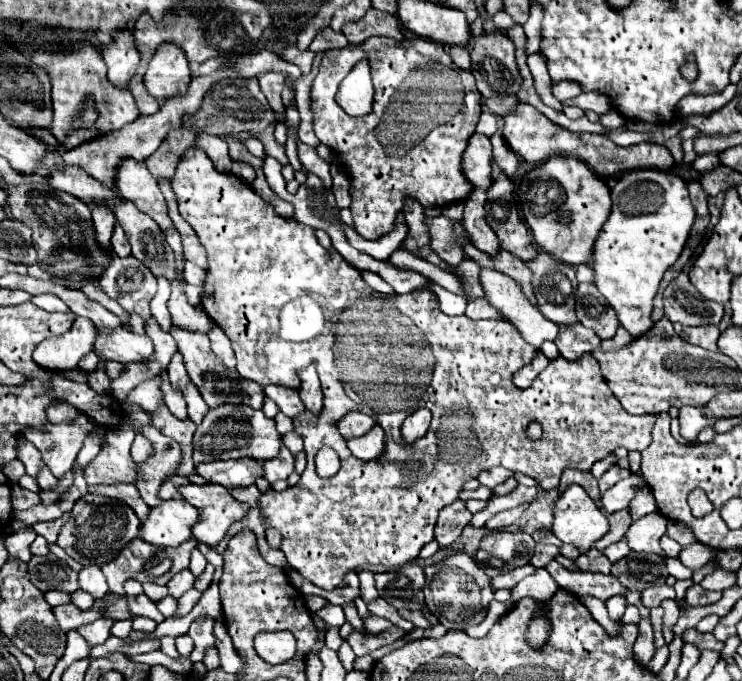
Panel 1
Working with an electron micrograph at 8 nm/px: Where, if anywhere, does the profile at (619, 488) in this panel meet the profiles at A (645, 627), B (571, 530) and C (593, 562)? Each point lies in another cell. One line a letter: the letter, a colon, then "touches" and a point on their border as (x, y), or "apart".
A: apart
B: touches (602, 509)
C: apart

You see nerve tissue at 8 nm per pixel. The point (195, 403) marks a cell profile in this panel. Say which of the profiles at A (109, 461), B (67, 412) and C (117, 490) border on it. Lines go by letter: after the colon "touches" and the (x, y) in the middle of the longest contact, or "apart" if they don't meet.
A: apart
B: apart
C: apart

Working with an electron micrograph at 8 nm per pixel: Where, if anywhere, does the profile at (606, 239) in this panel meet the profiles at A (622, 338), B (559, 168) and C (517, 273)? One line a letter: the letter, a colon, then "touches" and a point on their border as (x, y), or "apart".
A: touches (627, 331)
B: touches (601, 226)
C: apart

